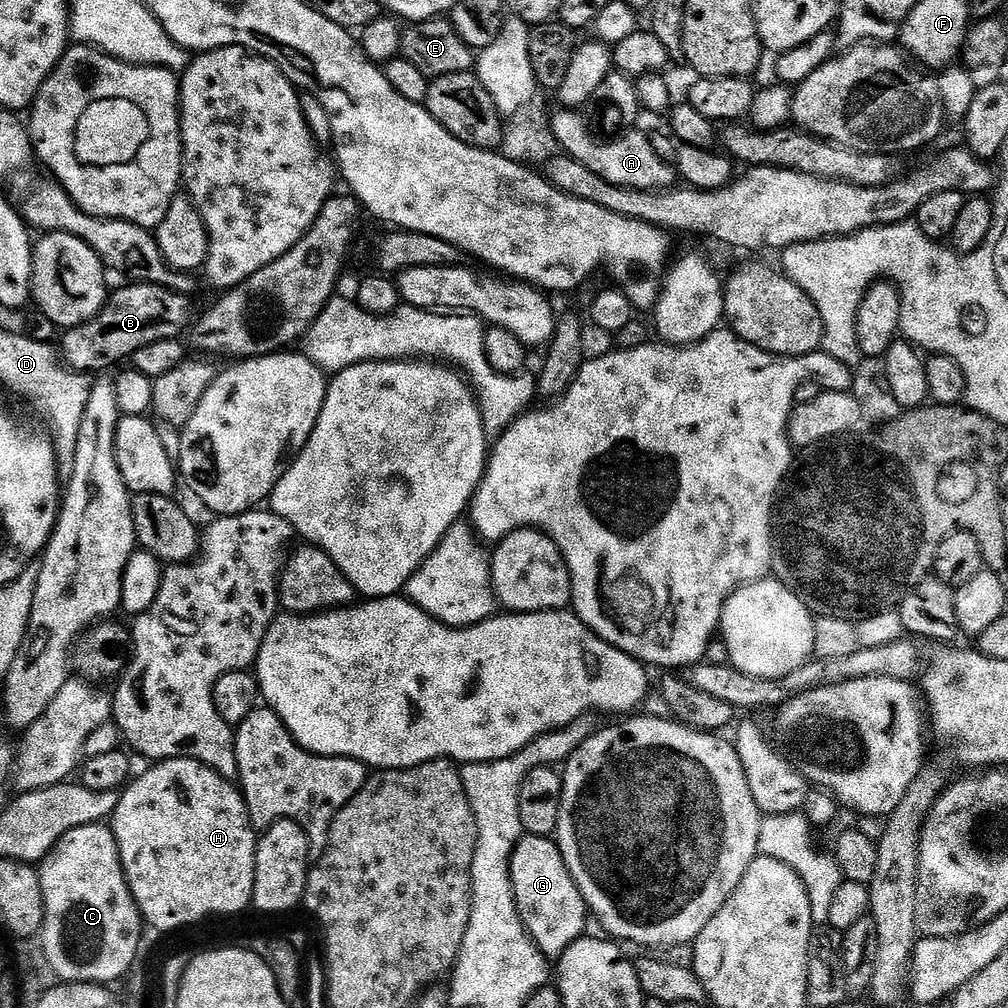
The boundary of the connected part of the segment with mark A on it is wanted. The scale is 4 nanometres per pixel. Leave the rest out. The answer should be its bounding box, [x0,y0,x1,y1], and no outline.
[551,106,678,192]

